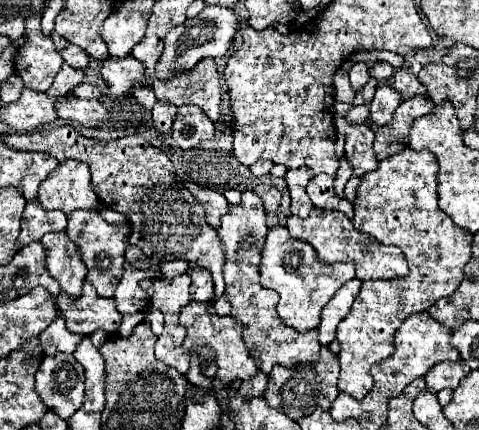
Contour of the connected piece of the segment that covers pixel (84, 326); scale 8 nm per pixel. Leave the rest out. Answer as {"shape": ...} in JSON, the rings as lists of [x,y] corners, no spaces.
{"shape":[[[84,281],[78,299],[72,299],[68,293],[60,291],[56,305],[66,321],[66,329],[72,333],[92,335],[98,329],[116,333],[120,327],[122,315],[118,315],[114,299],[98,297],[96,289],[88,281]]]}

